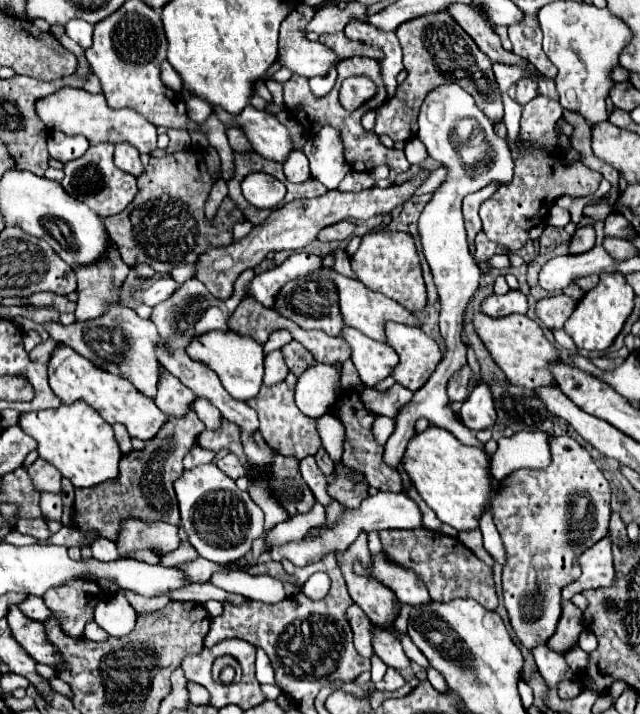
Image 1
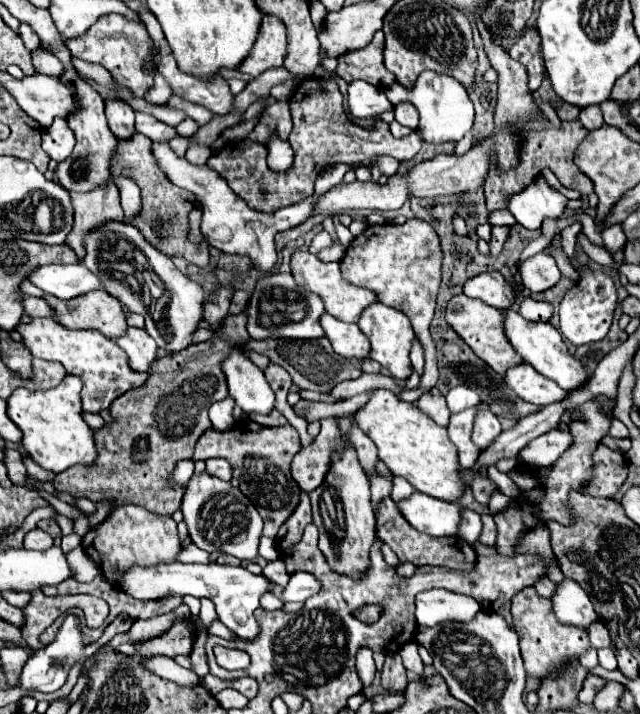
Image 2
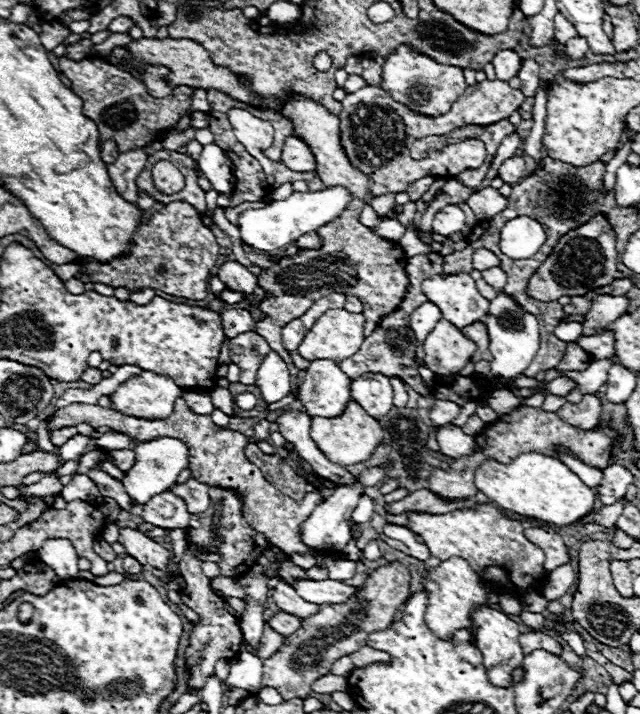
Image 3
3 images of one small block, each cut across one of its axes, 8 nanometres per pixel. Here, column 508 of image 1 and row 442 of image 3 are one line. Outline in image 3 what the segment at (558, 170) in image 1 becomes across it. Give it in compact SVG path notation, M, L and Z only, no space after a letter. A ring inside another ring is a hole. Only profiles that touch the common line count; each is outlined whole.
M182 398L176 400L174 412L168 418L162 418L162 420L136 418L136 416L116 412L112 408L102 408L98 404L70 404L66 408L60 408L54 414L54 418L48 422L48 428L58 430L58 428L64 428L64 426L76 426L76 424L82 424L82 422L90 424L92 428L108 426L112 430L128 434L130 438L136 438L138 442L148 442L148 438L160 438L160 436L180 438L190 450L190 466L194 468L194 476L200 482L236 490L242 498L244 518L256 532L264 534L268 538L268 542L282 548L286 554L306 554L308 552L308 546L304 546L300 542L300 536L298 536L296 530L298 530L300 522L304 522L312 514L312 510L322 502L320 492L318 490L310 492L300 502L296 502L296 500L284 496L282 492L278 492L274 486L270 486L266 482L260 468L256 468L252 462L248 462L248 458L244 454L248 438L244 434L234 432L234 430L224 430L224 428L216 426L208 416L194 414Z

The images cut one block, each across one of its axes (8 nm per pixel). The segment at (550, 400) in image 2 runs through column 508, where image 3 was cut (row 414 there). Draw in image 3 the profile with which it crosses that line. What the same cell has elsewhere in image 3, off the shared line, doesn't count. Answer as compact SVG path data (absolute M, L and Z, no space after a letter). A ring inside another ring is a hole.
M366 374L358 380L352 380L350 390L352 390L352 398L360 406L364 406L364 410L368 414L372 414L372 418L376 418L376 420L380 420L394 408L394 404L392 404L394 394L392 394L388 376Z

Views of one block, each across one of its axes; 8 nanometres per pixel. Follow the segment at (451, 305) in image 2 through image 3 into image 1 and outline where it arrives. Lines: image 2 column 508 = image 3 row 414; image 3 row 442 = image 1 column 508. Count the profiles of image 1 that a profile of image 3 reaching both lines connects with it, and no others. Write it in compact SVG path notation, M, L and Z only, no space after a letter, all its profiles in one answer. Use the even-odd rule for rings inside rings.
M486 314L474 316L474 326L486 348L490 350L494 362L504 370L506 378L514 386L524 386L536 390L540 386L556 386L556 380L550 372L550 364L560 360L560 354L554 344L550 344L538 322L522 314L510 314L506 318L490 318Z

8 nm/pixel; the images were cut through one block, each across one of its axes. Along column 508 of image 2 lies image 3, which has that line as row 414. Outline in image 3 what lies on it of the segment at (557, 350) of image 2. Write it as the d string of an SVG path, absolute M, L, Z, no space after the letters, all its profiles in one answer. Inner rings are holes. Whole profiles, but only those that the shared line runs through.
M314 360L300 386L300 402L310 416L336 418L350 402L350 378L332 360Z

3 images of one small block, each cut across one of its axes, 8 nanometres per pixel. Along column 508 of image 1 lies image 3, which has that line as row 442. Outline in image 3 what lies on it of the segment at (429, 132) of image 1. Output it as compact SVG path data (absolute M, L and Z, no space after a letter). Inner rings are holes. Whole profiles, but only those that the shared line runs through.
M158 438L158 440L142 442L134 452L138 456L138 462L132 466L132 470L126 472L122 484L128 496L134 498L138 504L146 504L152 496L168 490L170 484L176 482L176 476L180 474L180 470L188 466L188 448L174 438Z

